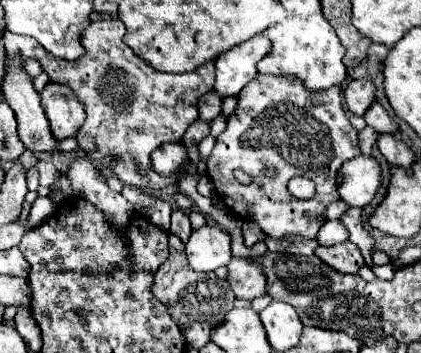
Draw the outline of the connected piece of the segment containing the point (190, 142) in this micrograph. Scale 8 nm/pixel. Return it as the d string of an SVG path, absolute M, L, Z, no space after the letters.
M197 119L195 123L191 123L191 127L185 131L183 139L181 139L181 145L183 149L187 151L187 157L197 163L199 161L199 151L197 151L197 145L203 137L209 135L209 123L203 123L201 119Z

